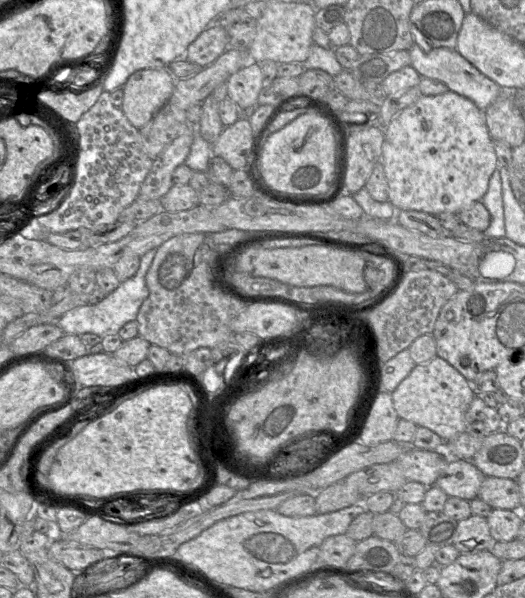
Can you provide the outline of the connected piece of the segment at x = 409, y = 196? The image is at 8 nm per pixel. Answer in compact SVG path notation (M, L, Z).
M447 91L438 95L423 95L410 106L402 109L385 127L384 141L382 144L381 163L388 185L388 201L401 210L417 210L432 215L441 213L456 213L468 208L472 203L480 201L488 189L491 175L497 169L497 157L484 117L481 111L468 98L453 91Z

